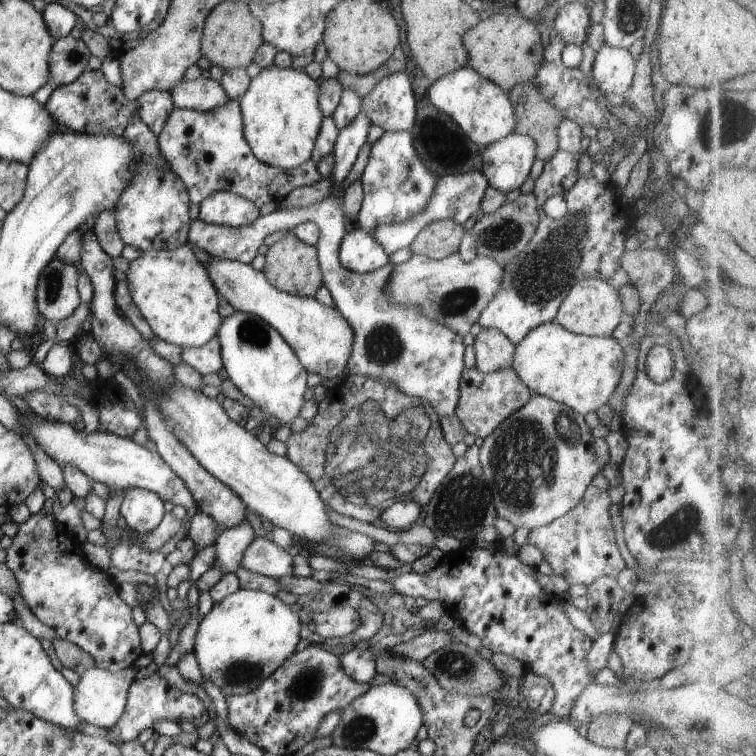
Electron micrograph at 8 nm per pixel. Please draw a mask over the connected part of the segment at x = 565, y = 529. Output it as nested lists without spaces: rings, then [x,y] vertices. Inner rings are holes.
[[[590,485],[582,500],[565,512],[564,516],[529,531],[528,543],[541,551],[544,560],[552,568],[552,575],[562,576],[570,586],[572,584],[588,586],[596,578],[616,577],[627,568],[624,558],[620,555],[610,519],[612,504],[607,490]]]

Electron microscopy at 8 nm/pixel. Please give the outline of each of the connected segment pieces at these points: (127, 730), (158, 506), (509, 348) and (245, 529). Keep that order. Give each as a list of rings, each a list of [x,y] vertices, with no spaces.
[[[155,672],[148,678],[133,681],[129,688],[126,710],[124,710],[122,718],[118,720],[116,726],[108,728],[107,731],[114,744],[120,744],[120,742],[125,744],[127,741],[137,740],[142,730],[146,730],[146,728],[154,729],[154,724],[160,722],[160,720],[172,720],[172,722],[188,720],[188,722],[200,728],[208,722],[208,718],[208,710],[198,696],[176,690],[174,686],[168,684],[168,680]]]
[[[129,488],[124,491],[120,512],[130,530],[141,538],[162,522],[164,501],[155,492]]]
[[[482,329],[480,334],[475,336],[472,346],[476,357],[475,366],[484,374],[510,367],[516,350],[515,344],[502,332],[494,329]]]
[[[248,521],[223,530],[215,540],[215,560],[211,568],[219,569],[222,576],[234,574],[254,538],[256,534]]]

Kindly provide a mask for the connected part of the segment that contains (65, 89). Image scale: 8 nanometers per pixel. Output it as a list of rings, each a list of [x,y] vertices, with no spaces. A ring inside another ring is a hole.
[[[89,69],[74,82],[55,87],[44,106],[58,124],[83,135],[123,136],[137,111],[135,102],[127,99],[121,88],[106,80],[102,71]]]

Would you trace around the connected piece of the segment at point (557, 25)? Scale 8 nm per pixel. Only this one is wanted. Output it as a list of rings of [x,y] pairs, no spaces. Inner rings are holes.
[[[565,4],[554,18],[553,32],[560,34],[566,44],[582,45],[587,40],[586,34],[591,26],[589,10],[586,4]]]

